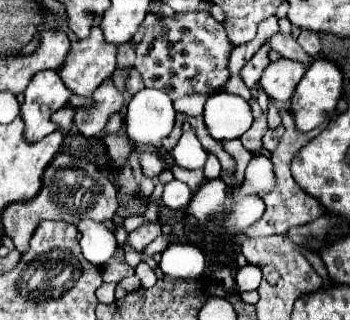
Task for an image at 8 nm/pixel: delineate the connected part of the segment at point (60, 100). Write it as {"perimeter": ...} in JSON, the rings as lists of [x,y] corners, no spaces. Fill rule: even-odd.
{"perimeter":[[[55,70],[37,72],[23,94],[25,94],[25,102],[21,104],[21,114],[19,114],[19,116],[21,116],[23,122],[25,122],[25,140],[29,140],[29,142],[37,142],[37,140],[41,140],[41,138],[45,138],[47,134],[51,134],[51,132],[57,130],[57,124],[51,122],[51,116],[53,116],[53,112],[57,112],[59,108],[67,106],[69,98],[73,96],[73,92],[71,92],[69,88],[65,88],[65,84],[61,84],[59,74],[57,74]]]}

